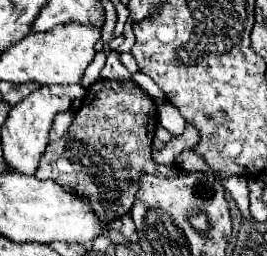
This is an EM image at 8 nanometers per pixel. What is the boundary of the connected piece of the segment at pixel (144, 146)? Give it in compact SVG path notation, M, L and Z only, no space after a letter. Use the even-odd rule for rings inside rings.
M99 79L87 89L67 133L59 141L47 145L35 177L61 181L73 191L87 195L99 215L111 223L113 219L129 213L143 175L177 177L189 173L177 163L161 165L151 159L155 125L157 107L143 89L139 89L133 81Z

